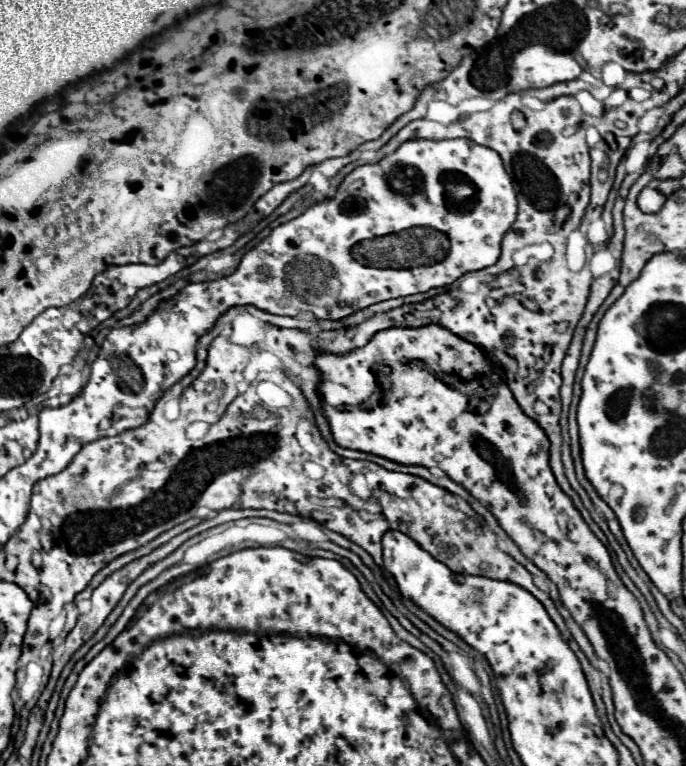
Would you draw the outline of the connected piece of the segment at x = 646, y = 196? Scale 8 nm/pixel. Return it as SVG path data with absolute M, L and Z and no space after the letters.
M646 186L642 192L640 192L640 200L636 202L638 204L638 208L644 212L644 214L652 214L652 212L658 212L662 206L664 206L664 202L666 202L666 196L660 192L660 190L656 190L656 188L652 188L652 186Z

